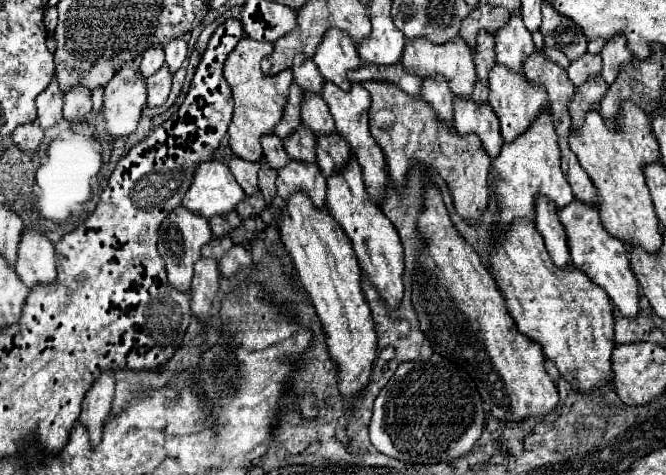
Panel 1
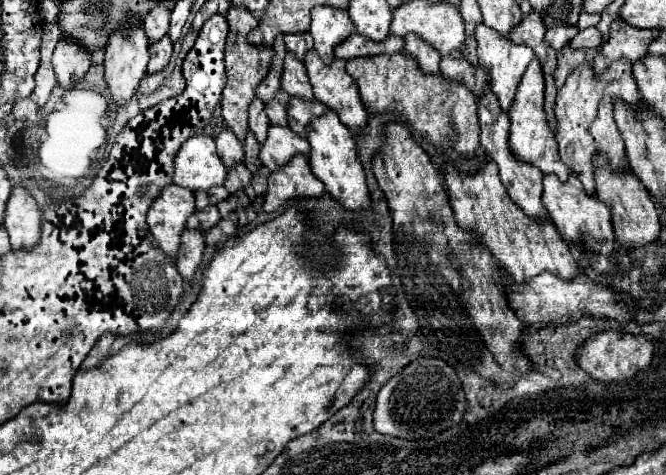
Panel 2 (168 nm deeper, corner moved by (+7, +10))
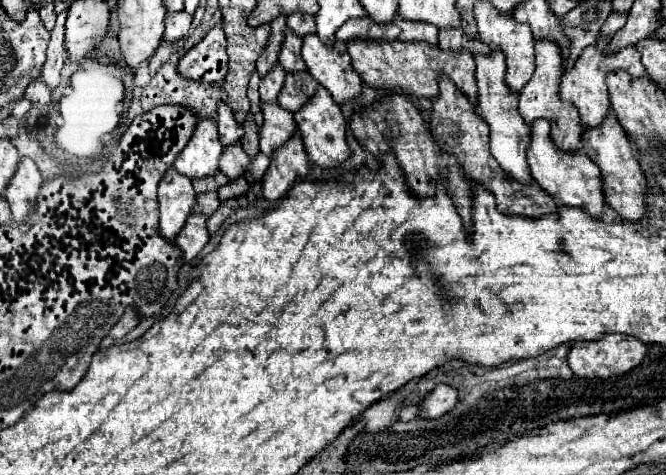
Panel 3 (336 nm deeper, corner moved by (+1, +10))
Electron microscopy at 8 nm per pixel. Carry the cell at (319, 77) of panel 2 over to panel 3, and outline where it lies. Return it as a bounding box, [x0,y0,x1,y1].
[302,33,362,103]

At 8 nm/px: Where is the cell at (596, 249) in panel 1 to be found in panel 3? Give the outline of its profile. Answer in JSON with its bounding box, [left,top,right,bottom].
[528,119,604,217]

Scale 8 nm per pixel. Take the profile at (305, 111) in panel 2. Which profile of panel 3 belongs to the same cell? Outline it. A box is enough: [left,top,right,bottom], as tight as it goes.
[278,71,318,111]

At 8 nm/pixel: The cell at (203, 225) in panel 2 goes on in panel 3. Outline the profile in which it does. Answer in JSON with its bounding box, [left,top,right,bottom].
[194,191,220,217]

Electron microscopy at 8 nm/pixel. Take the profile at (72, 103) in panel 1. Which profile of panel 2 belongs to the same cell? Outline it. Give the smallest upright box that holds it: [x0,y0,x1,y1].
[52,39,90,89]

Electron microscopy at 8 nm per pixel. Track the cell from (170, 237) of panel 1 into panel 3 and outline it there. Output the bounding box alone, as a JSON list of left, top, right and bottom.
[158,167,196,239]

